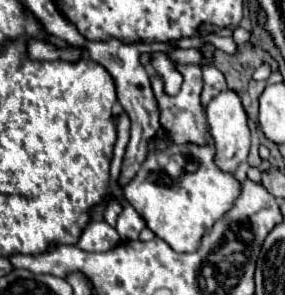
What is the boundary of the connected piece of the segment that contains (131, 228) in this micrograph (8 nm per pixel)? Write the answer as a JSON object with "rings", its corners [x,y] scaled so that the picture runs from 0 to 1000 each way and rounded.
{"rings":[[[425,681],[425,695],[432,695],[432,715],[418,722],[418,742],[411,742],[411,790],[425,797],[432,817],[481,810],[488,783],[509,769],[509,742],[481,715],[467,715],[460,688]]]}

